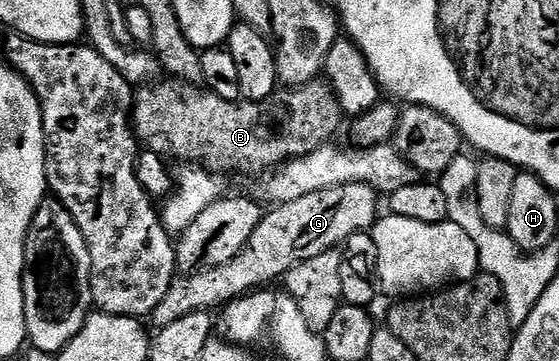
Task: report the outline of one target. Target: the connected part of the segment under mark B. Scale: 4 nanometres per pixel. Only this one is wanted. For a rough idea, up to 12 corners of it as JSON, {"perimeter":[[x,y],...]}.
{"perimeter":[[163,78],[135,92],[146,151],[266,173],[336,139],[319,78],[226,100]]}

